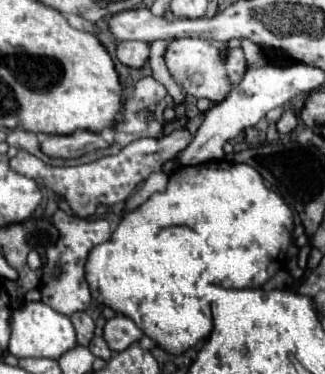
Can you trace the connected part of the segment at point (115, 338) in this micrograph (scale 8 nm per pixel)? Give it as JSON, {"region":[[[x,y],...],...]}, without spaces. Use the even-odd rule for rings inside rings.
{"region":[[[115,315],[105,323],[103,337],[111,351],[123,351],[131,343],[137,343],[141,339],[141,329],[125,315]]]}

